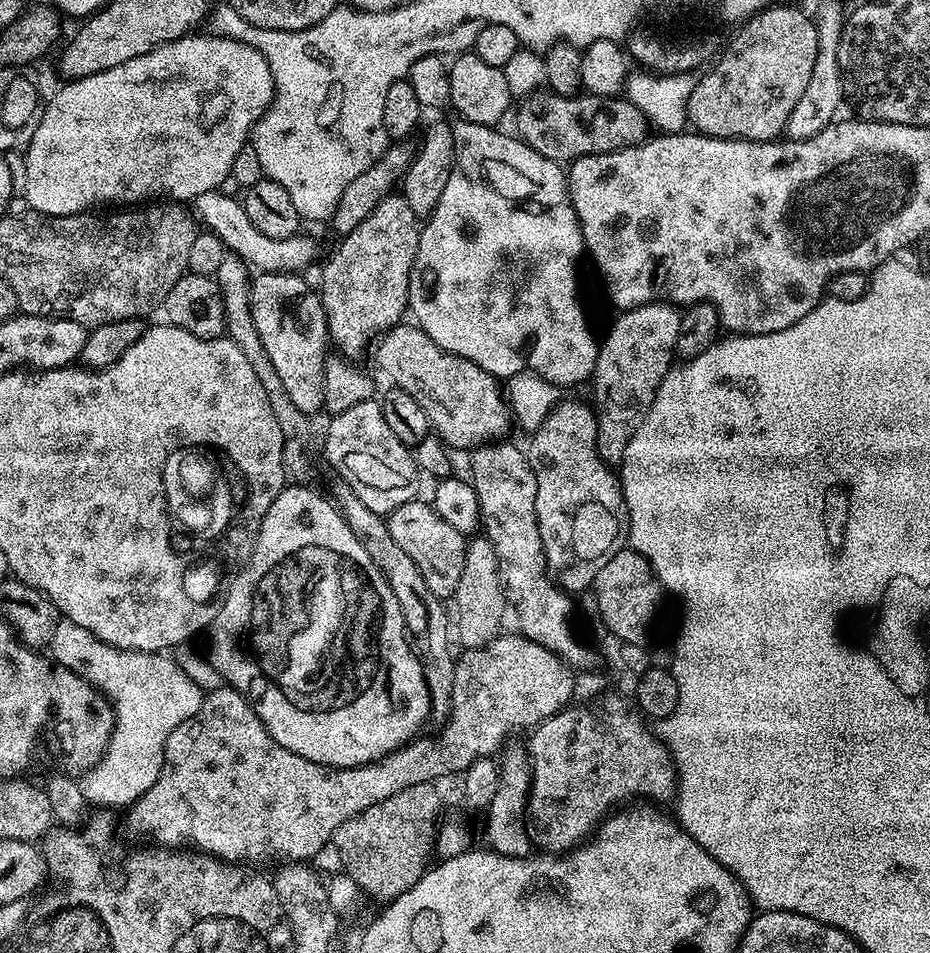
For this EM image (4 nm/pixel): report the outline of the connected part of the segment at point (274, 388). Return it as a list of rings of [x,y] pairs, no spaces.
[[[225,258],[222,265],[215,274],[215,280],[223,294],[224,313],[226,314],[225,331],[227,337],[242,350],[246,355],[246,360],[254,369],[262,388],[266,391],[267,401],[274,413],[274,418],[278,421],[284,434],[283,462],[285,471],[298,482],[307,481],[307,477],[312,472],[312,464],[308,454],[308,430],[310,428],[310,418],[304,412],[298,410],[298,406],[290,400],[290,394],[283,388],[279,375],[271,365],[270,358],[267,357],[266,348],[262,345],[262,340],[258,336],[257,327],[254,326],[249,294],[251,292],[250,270],[243,260],[239,258]]]

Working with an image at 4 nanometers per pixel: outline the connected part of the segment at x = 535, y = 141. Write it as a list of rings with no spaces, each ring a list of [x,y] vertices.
[[[537,90],[523,97],[519,104],[515,109],[515,135],[538,150],[538,154],[557,162],[571,162],[579,156],[617,152],[642,144],[650,136],[647,118],[626,98],[587,94],[560,96],[549,90]]]

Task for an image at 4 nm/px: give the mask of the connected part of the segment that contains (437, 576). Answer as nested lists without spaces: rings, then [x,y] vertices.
[[[417,498],[398,506],[393,512],[387,513],[390,538],[406,550],[406,554],[418,566],[418,574],[426,578],[426,586],[434,595],[441,598],[452,598],[456,595],[456,587],[462,575],[462,566],[466,559],[465,533],[454,530],[450,522],[445,522],[439,514],[433,510],[427,499]]]

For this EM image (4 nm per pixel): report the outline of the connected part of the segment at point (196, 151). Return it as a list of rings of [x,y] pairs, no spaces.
[[[200,34],[167,40],[146,54],[138,54],[138,58],[130,58],[130,62],[122,62],[122,66],[110,66],[110,70],[102,70],[80,80],[68,80],[65,88],[60,88],[53,94],[52,101],[43,105],[35,121],[36,129],[32,132],[28,153],[24,156],[24,196],[33,213],[41,216],[77,216],[80,212],[95,209],[95,204],[108,204],[111,200],[116,206],[136,206],[139,205],[136,204],[139,200],[152,202],[157,198],[167,198],[172,202],[192,202],[202,194],[217,191],[223,185],[220,183],[229,179],[238,150],[246,147],[253,128],[272,105],[272,99],[276,96],[274,78],[270,74],[266,58],[254,46],[231,40],[229,36],[196,35]]]

